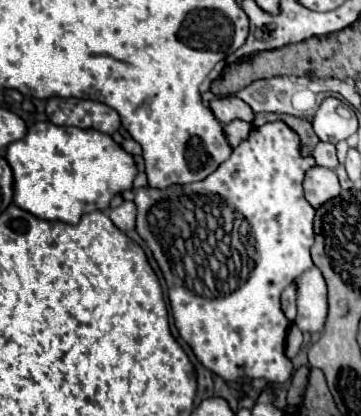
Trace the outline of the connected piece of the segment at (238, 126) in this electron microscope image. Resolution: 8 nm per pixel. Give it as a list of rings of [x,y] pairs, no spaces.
[[[233,120],[233,122],[229,122],[229,124],[225,124],[223,126],[223,130],[225,130],[225,138],[227,138],[227,142],[229,142],[229,146],[239,146],[239,142],[243,140],[243,138],[247,138],[247,134],[251,132],[251,124],[249,122],[243,122],[243,120]]]

